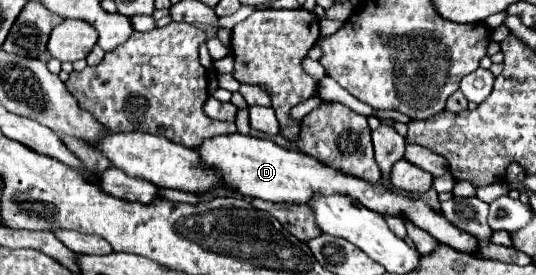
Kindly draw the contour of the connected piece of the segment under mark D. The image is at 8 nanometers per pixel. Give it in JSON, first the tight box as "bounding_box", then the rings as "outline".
{"bounding_box":[197,133,479,253],"outline":[[[241,133],[217,135],[217,137],[205,139],[201,143],[201,147],[197,147],[197,153],[199,153],[201,163],[219,175],[221,187],[239,191],[241,195],[247,195],[247,197],[259,197],[259,199],[273,201],[273,203],[281,203],[281,201],[307,203],[307,199],[309,199],[309,195],[313,195],[313,191],[321,191],[325,195],[347,193],[353,199],[357,199],[361,205],[365,205],[373,211],[379,211],[381,215],[407,217],[409,221],[417,223],[417,227],[431,233],[439,243],[445,243],[457,251],[473,253],[475,247],[479,245],[477,239],[473,239],[471,235],[465,235],[463,231],[457,231],[457,227],[453,227],[441,213],[435,213],[427,203],[401,197],[383,185],[371,185],[361,179],[341,175],[341,173],[325,167],[317,159],[313,159],[297,149],[283,149],[269,139],[257,139],[257,137],[241,135]]]}

